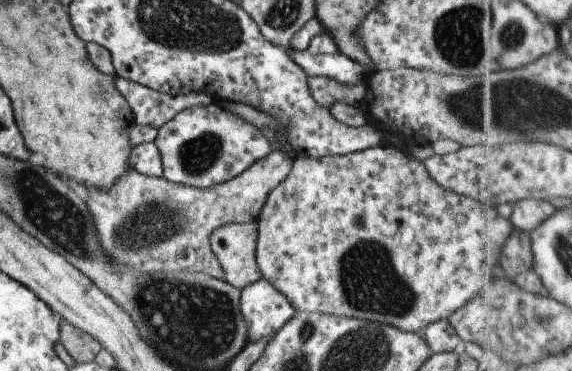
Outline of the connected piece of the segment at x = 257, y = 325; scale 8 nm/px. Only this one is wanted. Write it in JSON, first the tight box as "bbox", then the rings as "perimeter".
{"bbox":[241,277,297,340],"perimeter":[[[264,277],[241,288],[241,313],[247,324],[247,340],[270,338],[294,316],[297,310],[271,282]]]}

